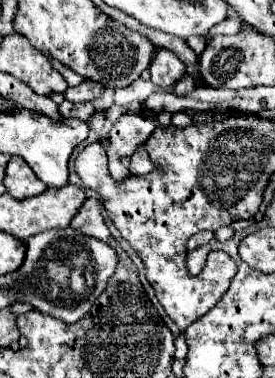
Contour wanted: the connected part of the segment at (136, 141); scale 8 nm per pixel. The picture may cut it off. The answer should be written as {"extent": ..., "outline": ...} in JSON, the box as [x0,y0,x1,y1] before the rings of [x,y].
{"extent":[107,108,171,180],"outline":[[[145,108],[131,114],[123,114],[119,118],[119,122],[109,132],[109,148],[107,148],[108,169],[115,180],[123,180],[130,174],[121,164],[121,160],[129,158],[139,146],[143,146],[155,128],[167,124],[171,124],[169,112],[153,116]]]}

